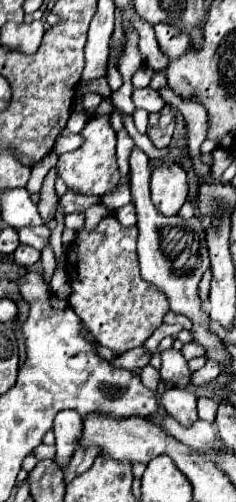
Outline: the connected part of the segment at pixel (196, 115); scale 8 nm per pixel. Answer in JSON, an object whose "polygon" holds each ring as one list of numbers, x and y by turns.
{"polygon":[[168,87,162,88,159,93,167,104,175,105,184,117,188,128,188,150,192,154,192,164,194,164,194,172,196,172,196,186,198,186,206,176,210,176,210,166,204,166,204,162,200,160,200,144,204,142,208,132,207,111,201,104,192,104,197,102,182,100]]}

